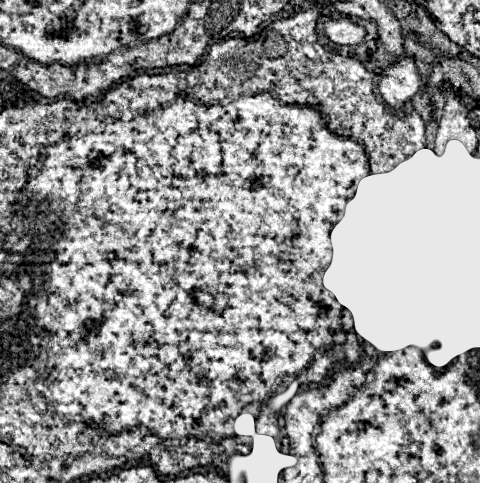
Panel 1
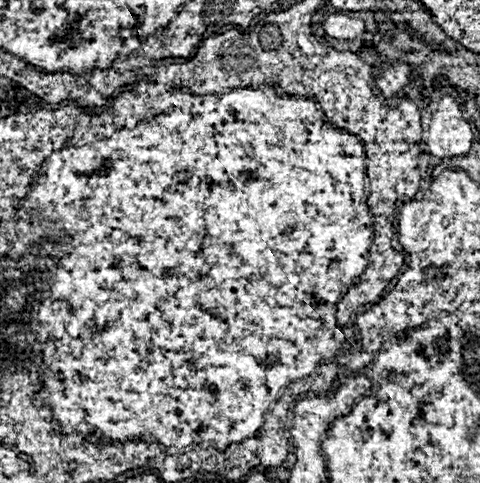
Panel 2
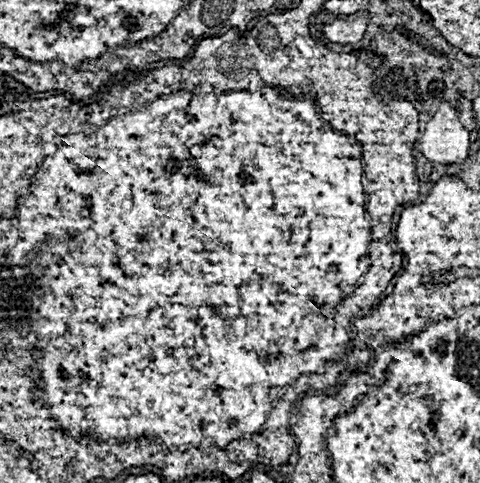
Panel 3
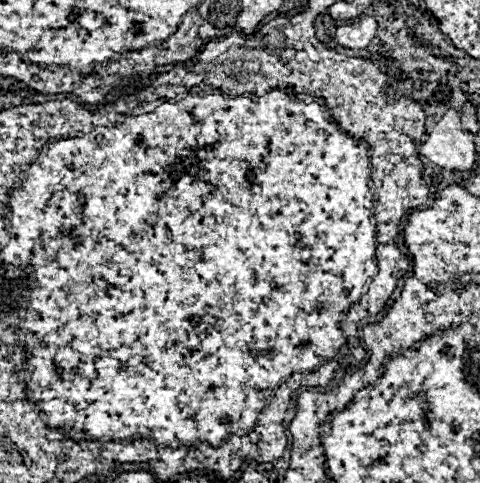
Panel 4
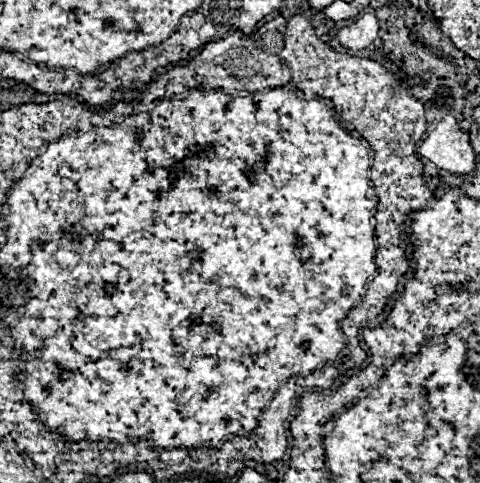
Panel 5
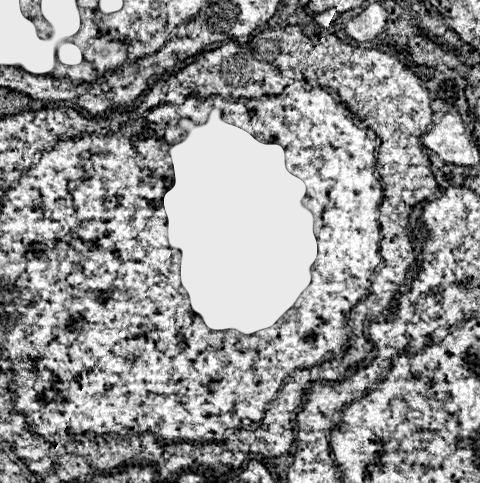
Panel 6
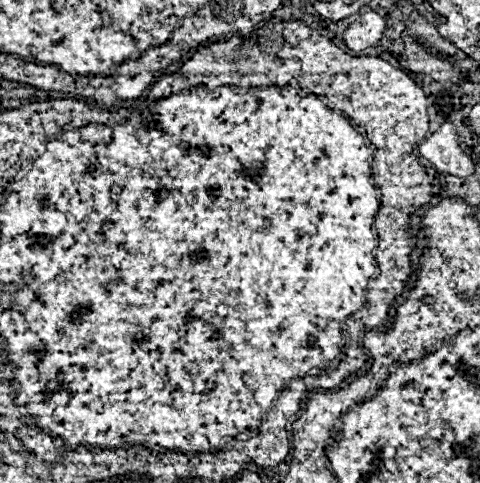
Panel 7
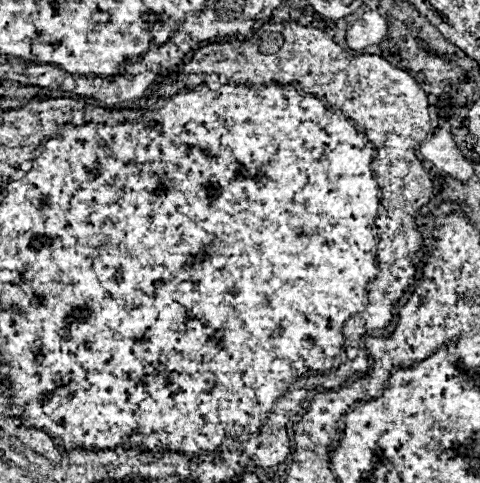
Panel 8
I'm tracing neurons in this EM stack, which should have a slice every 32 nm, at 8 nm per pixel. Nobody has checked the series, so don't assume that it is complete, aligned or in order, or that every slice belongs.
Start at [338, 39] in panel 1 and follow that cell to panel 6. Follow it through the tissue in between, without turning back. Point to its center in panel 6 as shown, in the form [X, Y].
[366, 28]

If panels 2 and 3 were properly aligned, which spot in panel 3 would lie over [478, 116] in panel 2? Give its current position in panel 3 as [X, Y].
[476, 119]

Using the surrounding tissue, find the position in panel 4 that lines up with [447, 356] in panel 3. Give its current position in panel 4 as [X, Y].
[454, 360]

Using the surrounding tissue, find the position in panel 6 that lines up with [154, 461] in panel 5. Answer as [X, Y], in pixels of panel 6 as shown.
[159, 453]

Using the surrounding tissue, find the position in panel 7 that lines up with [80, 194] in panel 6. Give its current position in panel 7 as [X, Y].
[85, 186]

